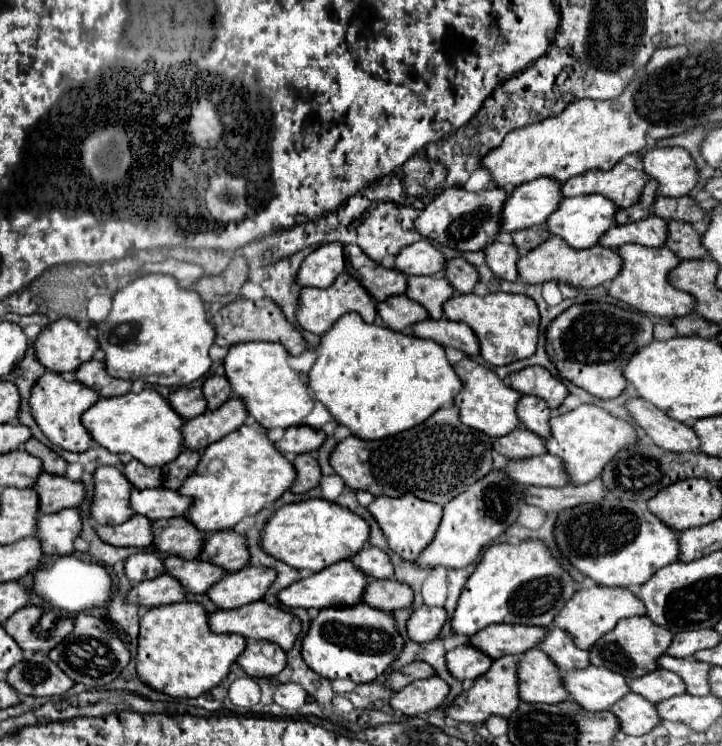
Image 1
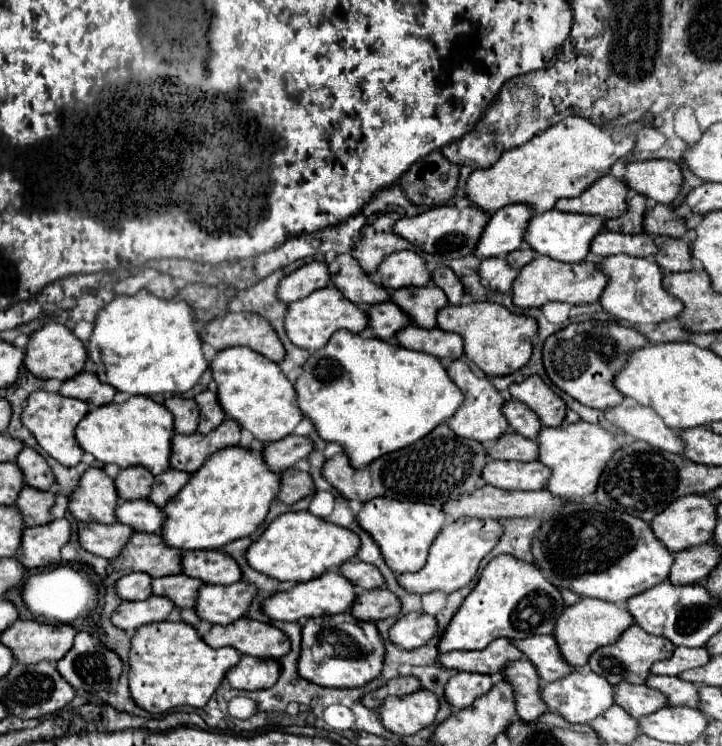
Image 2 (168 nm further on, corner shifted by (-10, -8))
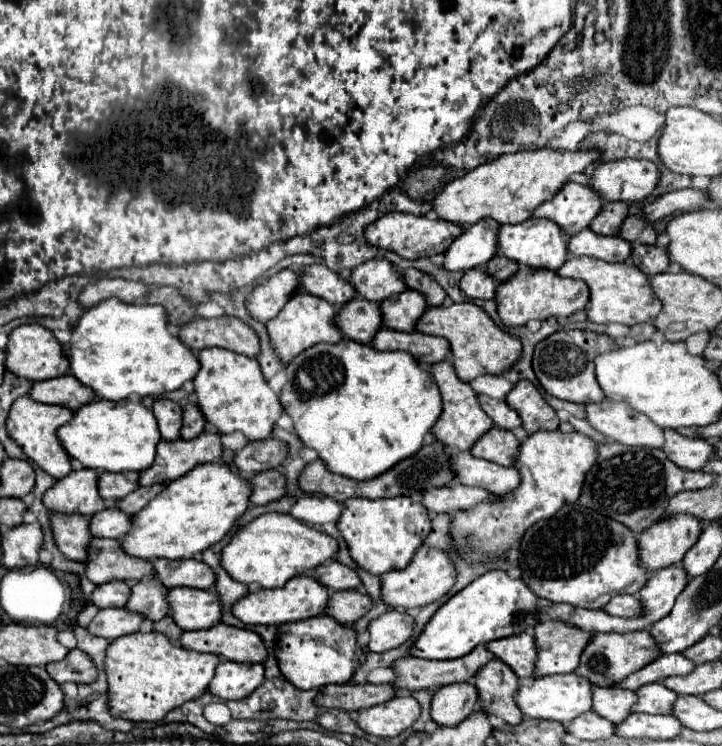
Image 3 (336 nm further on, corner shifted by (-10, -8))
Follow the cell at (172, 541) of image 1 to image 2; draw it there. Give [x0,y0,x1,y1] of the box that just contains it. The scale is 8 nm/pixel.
[108,532,182,580]

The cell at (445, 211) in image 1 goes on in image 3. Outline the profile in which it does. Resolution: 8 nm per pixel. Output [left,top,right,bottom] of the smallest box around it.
[366,212,462,260]

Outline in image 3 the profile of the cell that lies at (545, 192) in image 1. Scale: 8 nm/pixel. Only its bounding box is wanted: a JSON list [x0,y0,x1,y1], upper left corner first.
[442,220,500,272]

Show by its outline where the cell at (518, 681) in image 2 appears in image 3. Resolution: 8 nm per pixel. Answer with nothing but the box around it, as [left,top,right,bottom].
[474,660,522,724]

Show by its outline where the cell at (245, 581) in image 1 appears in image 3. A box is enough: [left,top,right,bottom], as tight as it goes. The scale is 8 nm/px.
[168,588,220,630]

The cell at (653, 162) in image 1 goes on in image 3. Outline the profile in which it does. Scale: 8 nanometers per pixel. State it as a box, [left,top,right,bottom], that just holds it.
[590,160,660,202]

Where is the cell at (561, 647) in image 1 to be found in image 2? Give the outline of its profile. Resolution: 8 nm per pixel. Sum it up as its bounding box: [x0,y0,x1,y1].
[514,636,574,682]

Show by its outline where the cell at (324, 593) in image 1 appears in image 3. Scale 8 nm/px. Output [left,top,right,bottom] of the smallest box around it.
[232,576,328,626]

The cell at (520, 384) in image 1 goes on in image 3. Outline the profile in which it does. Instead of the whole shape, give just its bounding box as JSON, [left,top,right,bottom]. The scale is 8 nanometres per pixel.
[506,380,558,434]

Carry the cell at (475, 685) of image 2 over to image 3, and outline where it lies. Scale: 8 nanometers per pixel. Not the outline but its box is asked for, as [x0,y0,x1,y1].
[430,682,476,726]

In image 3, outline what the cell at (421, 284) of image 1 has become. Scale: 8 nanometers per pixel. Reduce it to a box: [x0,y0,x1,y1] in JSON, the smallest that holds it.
[380,290,426,332]

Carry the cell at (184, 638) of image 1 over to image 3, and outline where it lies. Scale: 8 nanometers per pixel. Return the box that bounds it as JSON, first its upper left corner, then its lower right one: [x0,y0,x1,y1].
[104,632,218,722]

